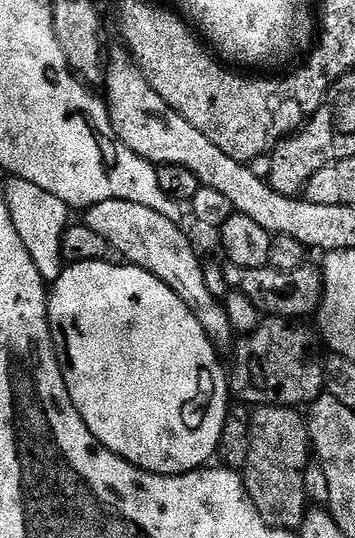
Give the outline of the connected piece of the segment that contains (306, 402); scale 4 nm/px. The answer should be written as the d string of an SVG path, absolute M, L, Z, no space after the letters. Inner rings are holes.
M267 318L257 326L257 330L246 333L235 348L235 365L229 368L229 388L236 401L247 406L262 406L272 404L282 408L298 409L300 406L310 406L325 392L325 360L315 349L316 333L310 332L299 322L292 322L286 318Z

